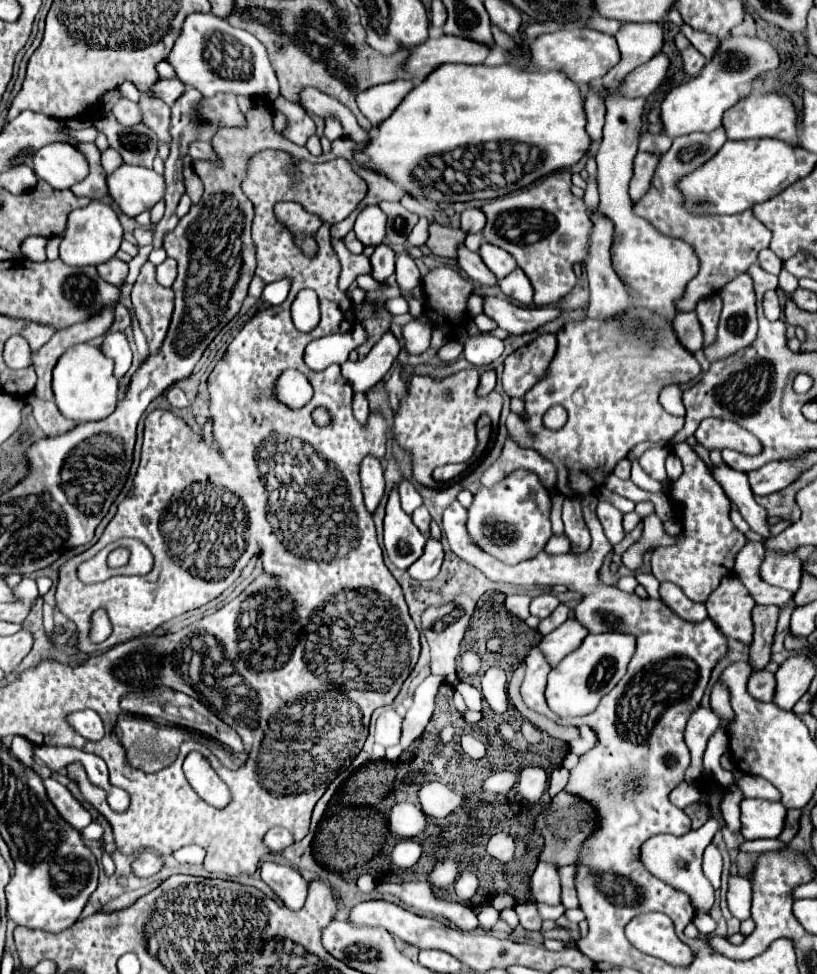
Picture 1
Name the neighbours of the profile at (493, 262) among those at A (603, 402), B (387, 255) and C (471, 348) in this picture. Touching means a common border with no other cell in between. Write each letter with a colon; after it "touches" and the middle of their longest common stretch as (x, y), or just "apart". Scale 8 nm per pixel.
A: apart
B: apart
C: apart

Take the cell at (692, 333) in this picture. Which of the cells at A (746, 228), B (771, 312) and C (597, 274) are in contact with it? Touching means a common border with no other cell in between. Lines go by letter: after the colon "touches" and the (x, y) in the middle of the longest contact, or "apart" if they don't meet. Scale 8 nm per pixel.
A: touches (686, 311)
B: apart
C: apart

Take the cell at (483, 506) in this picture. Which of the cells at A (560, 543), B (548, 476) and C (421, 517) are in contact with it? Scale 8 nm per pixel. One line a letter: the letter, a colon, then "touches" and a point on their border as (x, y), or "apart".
A: touches (546, 543)
B: touches (517, 470)
C: apart

